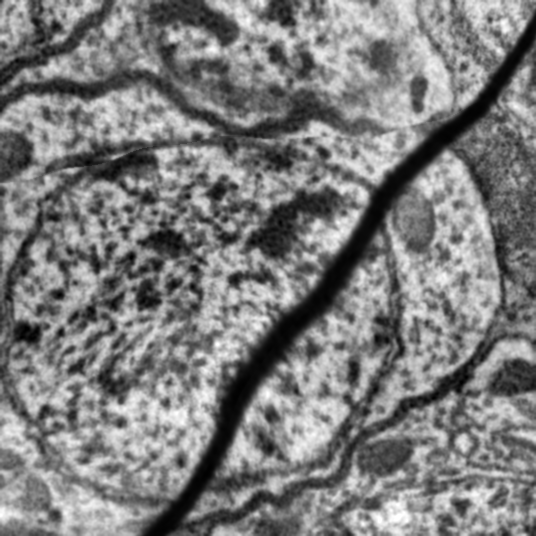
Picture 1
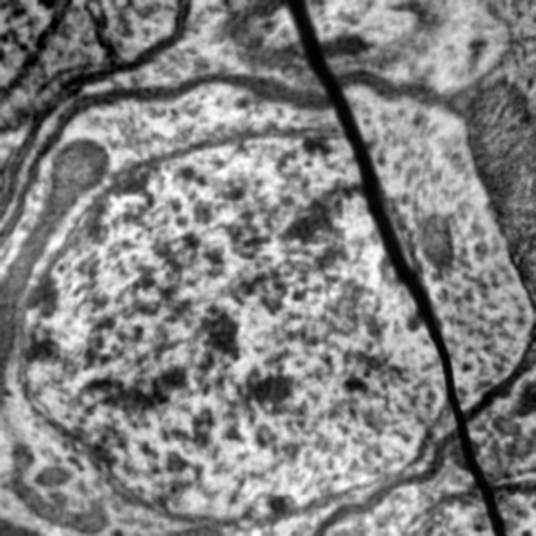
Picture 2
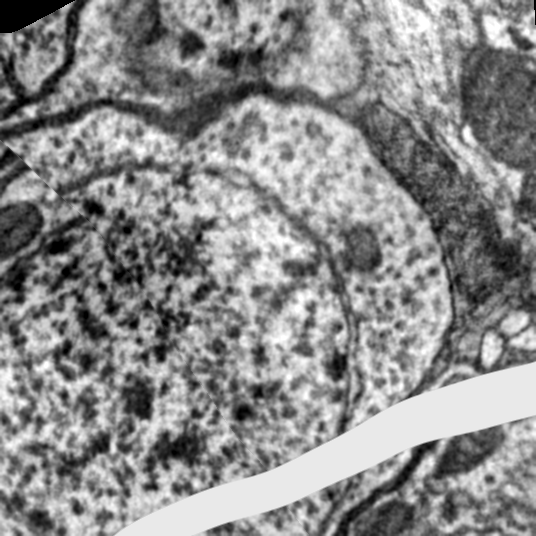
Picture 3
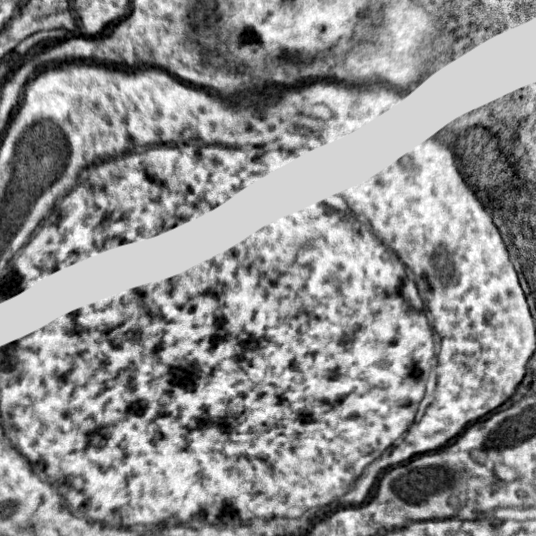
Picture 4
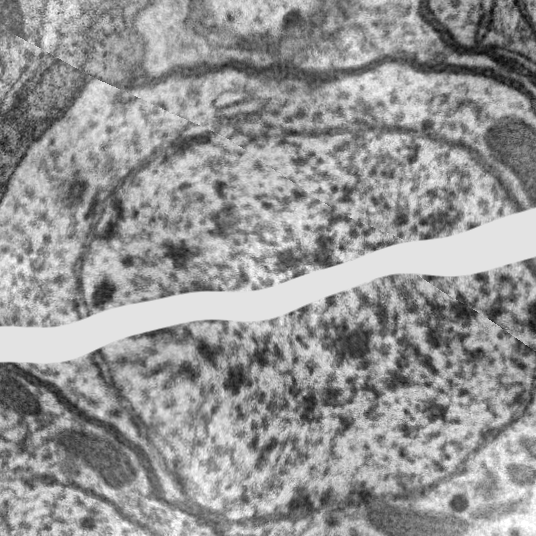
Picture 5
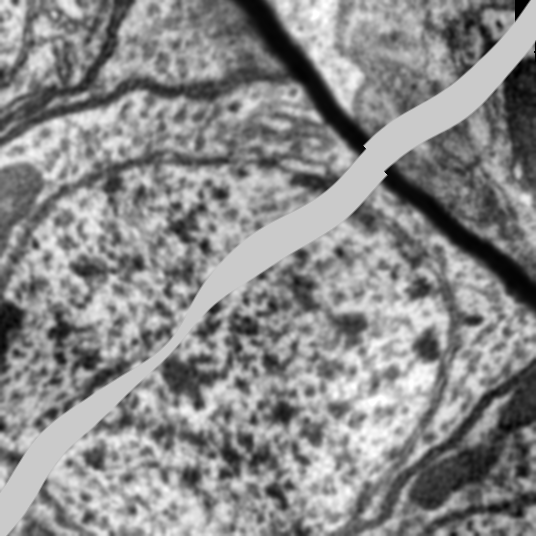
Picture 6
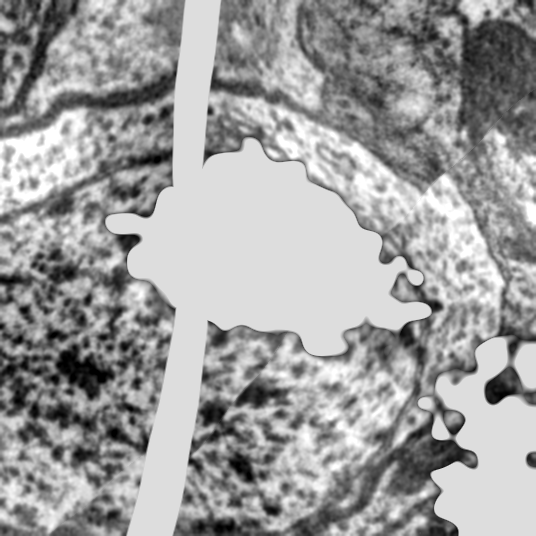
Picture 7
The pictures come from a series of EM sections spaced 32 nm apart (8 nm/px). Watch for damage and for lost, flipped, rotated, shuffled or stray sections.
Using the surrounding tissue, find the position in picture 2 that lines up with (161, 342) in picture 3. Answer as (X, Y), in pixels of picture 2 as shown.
(249, 276)

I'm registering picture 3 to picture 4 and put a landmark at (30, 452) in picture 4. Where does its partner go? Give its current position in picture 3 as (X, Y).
(3, 490)

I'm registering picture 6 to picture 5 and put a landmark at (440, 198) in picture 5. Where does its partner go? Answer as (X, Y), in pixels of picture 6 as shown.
(91, 247)

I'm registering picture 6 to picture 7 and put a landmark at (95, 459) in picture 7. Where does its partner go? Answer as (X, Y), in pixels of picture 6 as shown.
(203, 480)

